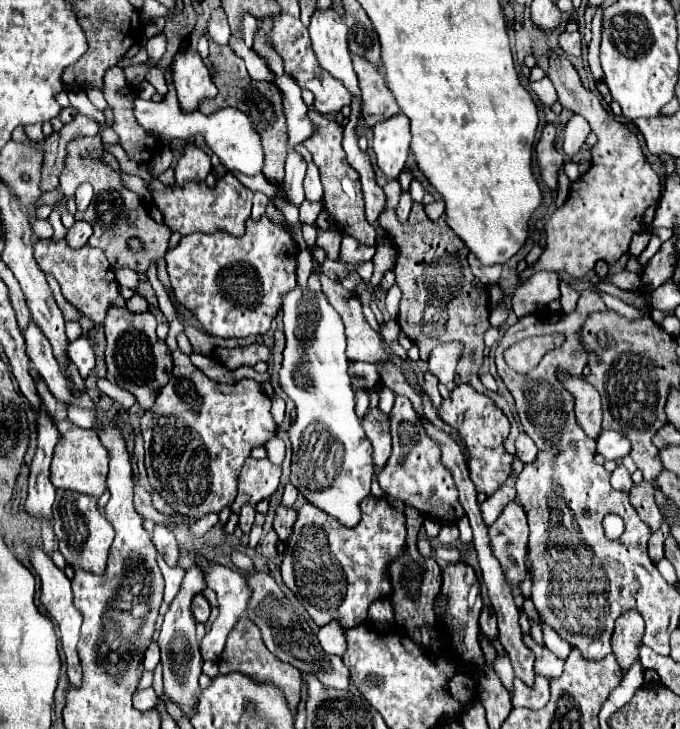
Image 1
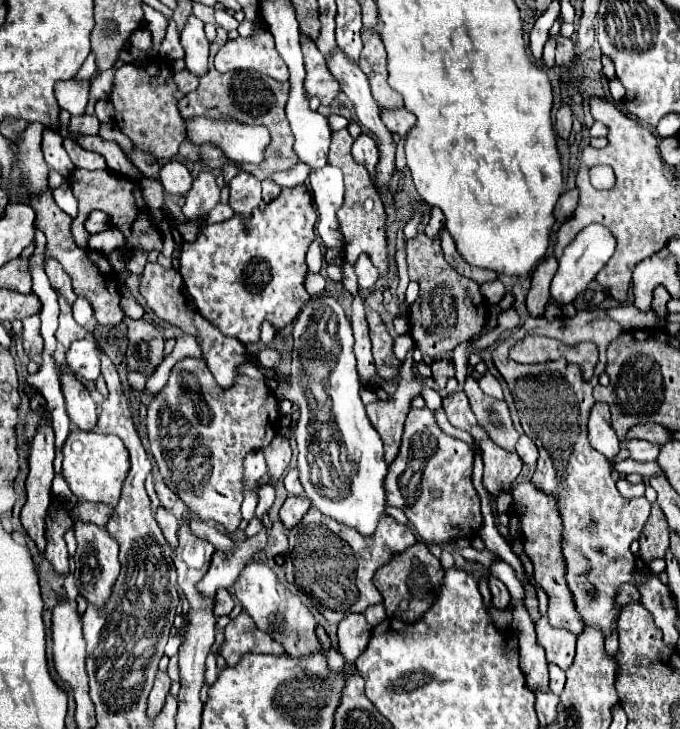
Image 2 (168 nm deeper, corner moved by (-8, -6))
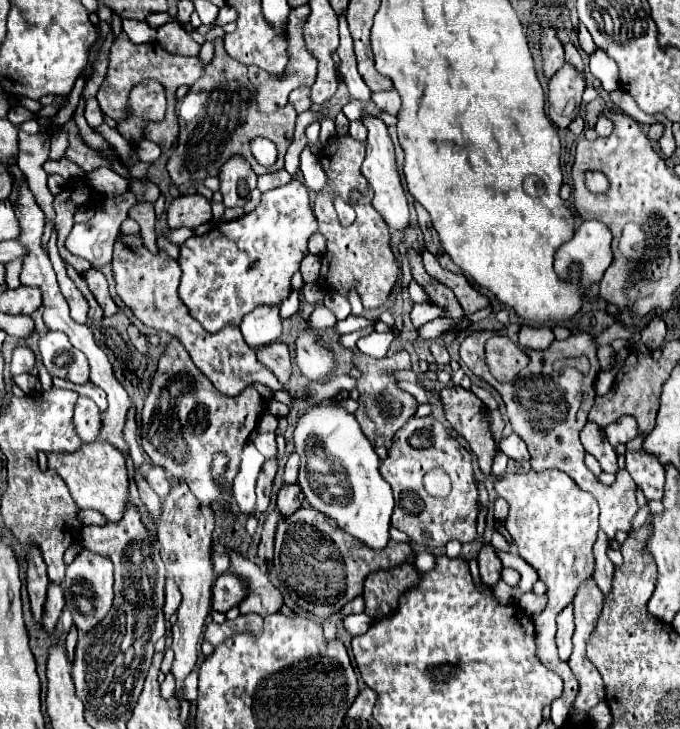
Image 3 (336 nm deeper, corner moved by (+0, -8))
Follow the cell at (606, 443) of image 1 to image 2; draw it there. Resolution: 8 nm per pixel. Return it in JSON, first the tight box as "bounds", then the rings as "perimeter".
{"bounds":[626,440,660,462],"perimeter":[[[626,440],[626,448],[630,452],[630,458],[638,462],[654,462],[660,452],[656,444],[650,444],[646,440]]]}

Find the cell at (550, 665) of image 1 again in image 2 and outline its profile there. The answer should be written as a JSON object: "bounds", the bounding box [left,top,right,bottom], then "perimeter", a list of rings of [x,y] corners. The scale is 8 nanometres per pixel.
{"bounds":[536,616,576,670],"perimeter":[[[546,616],[536,622],[536,636],[538,644],[546,650],[548,664],[556,664],[558,668],[568,670],[574,660],[576,636],[564,628],[552,628]]]}

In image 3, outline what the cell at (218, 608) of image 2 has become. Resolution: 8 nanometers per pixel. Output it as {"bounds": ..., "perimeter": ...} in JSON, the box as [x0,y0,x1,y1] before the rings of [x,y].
{"bounds":[212,572,248,612],"perimeter":[[[224,572],[216,578],[214,582],[214,598],[212,598],[212,608],[218,612],[228,612],[230,608],[238,606],[246,594],[248,594],[248,584],[238,578],[234,572]]]}

